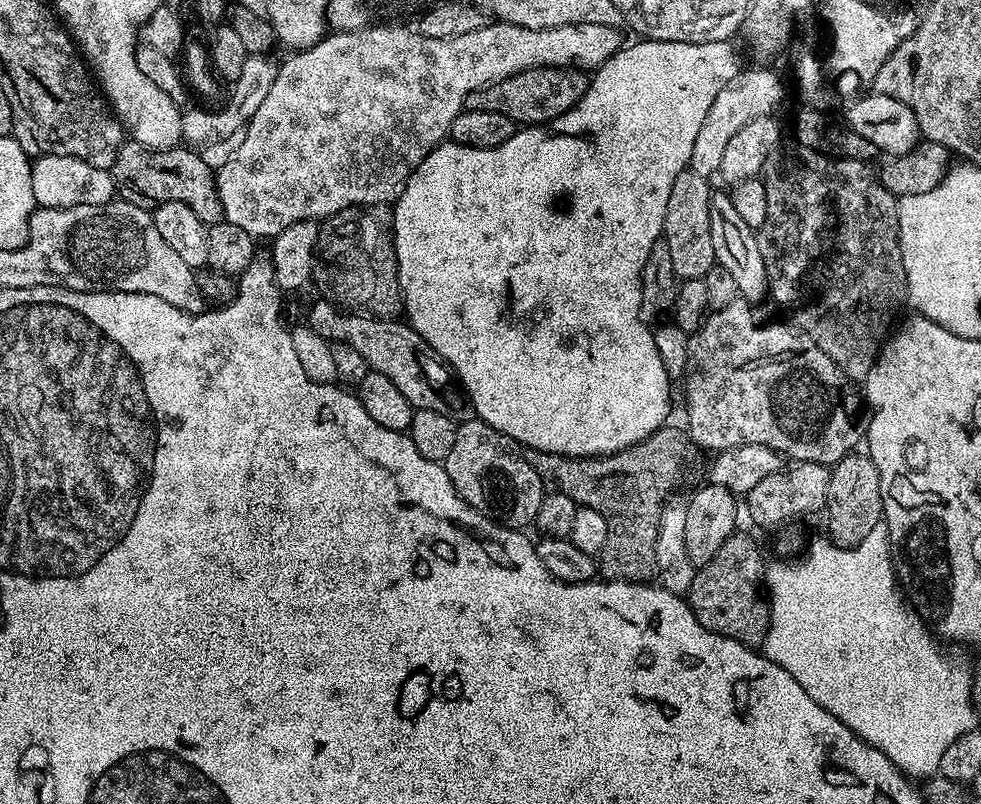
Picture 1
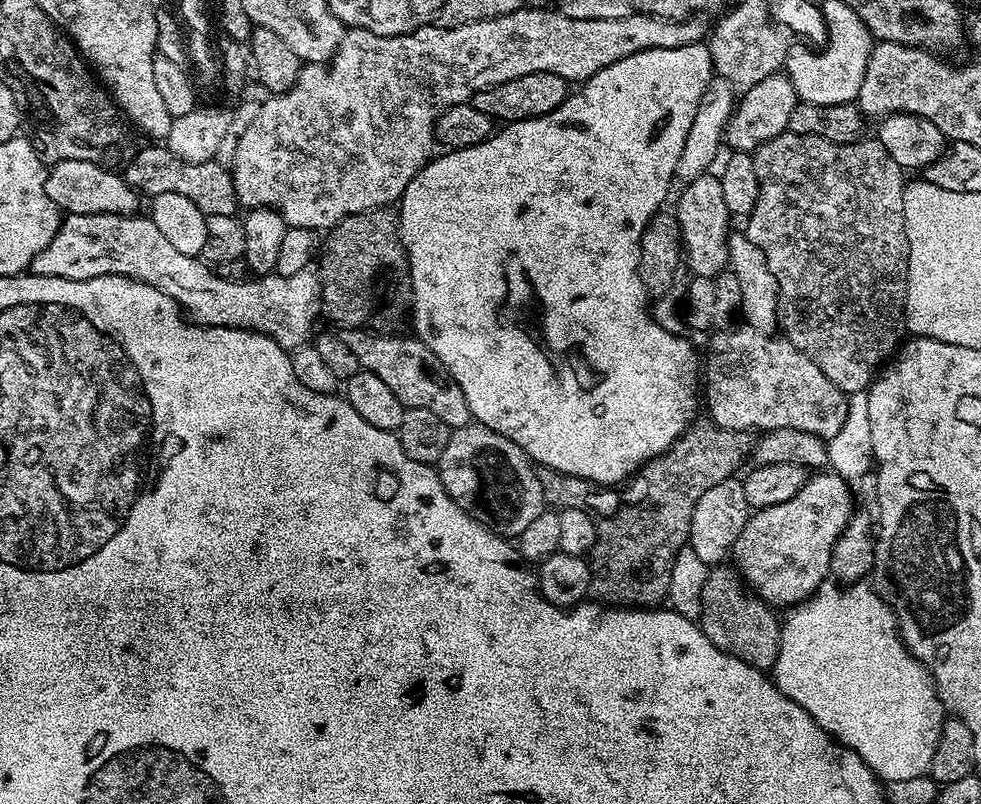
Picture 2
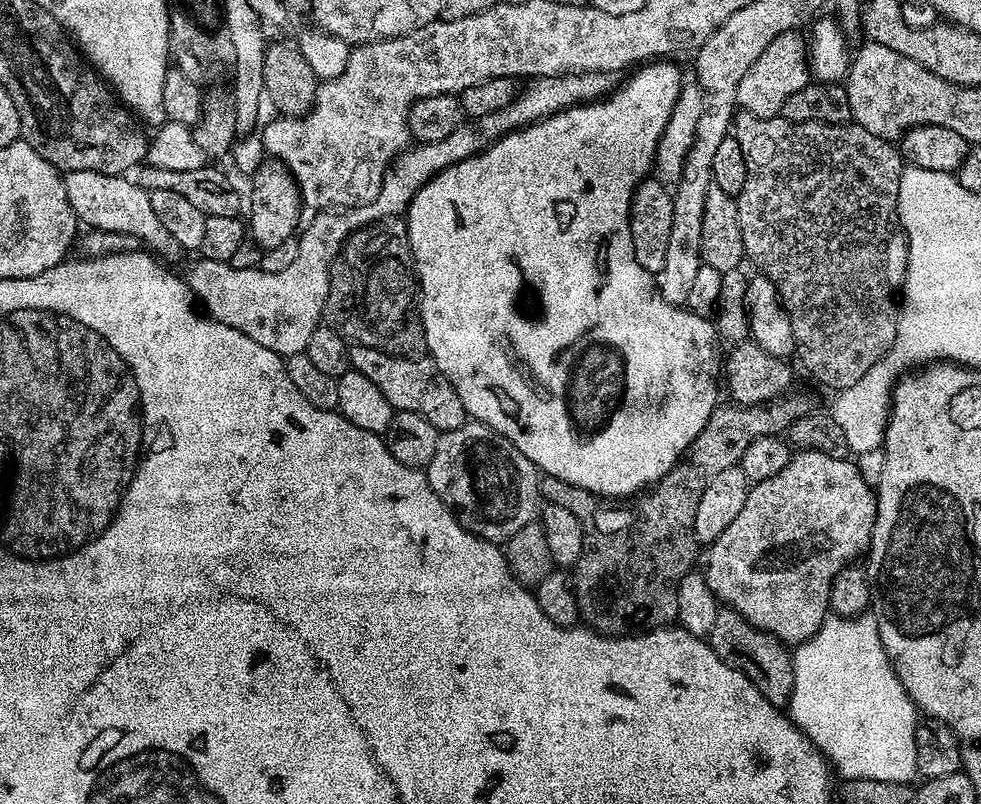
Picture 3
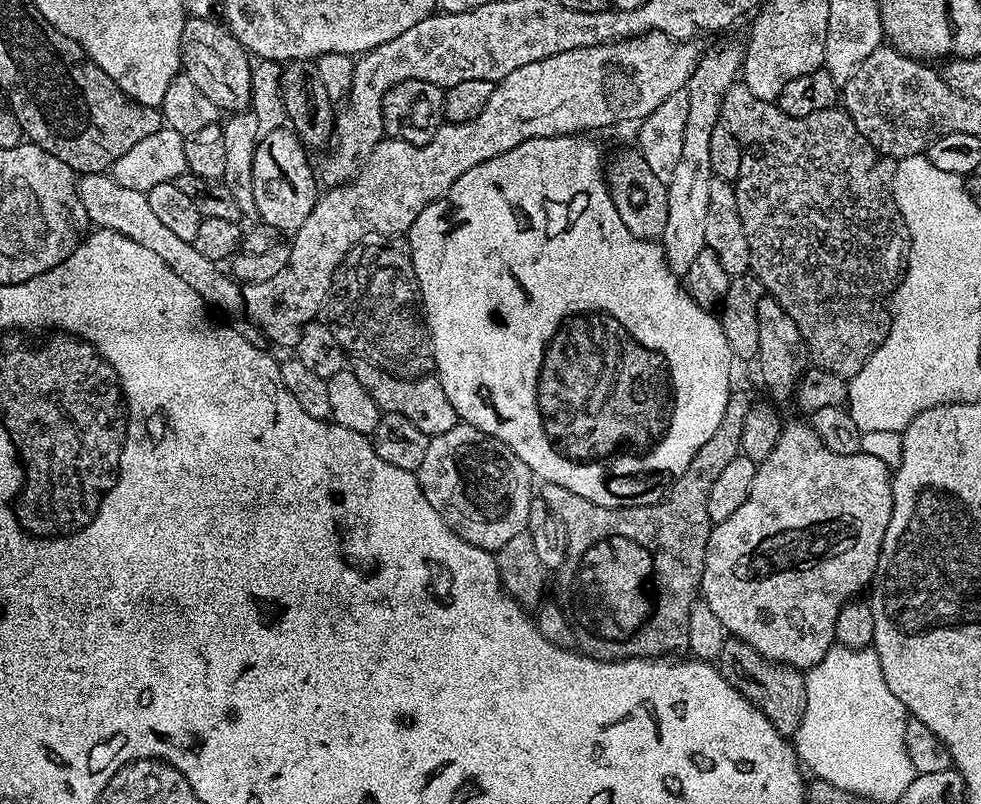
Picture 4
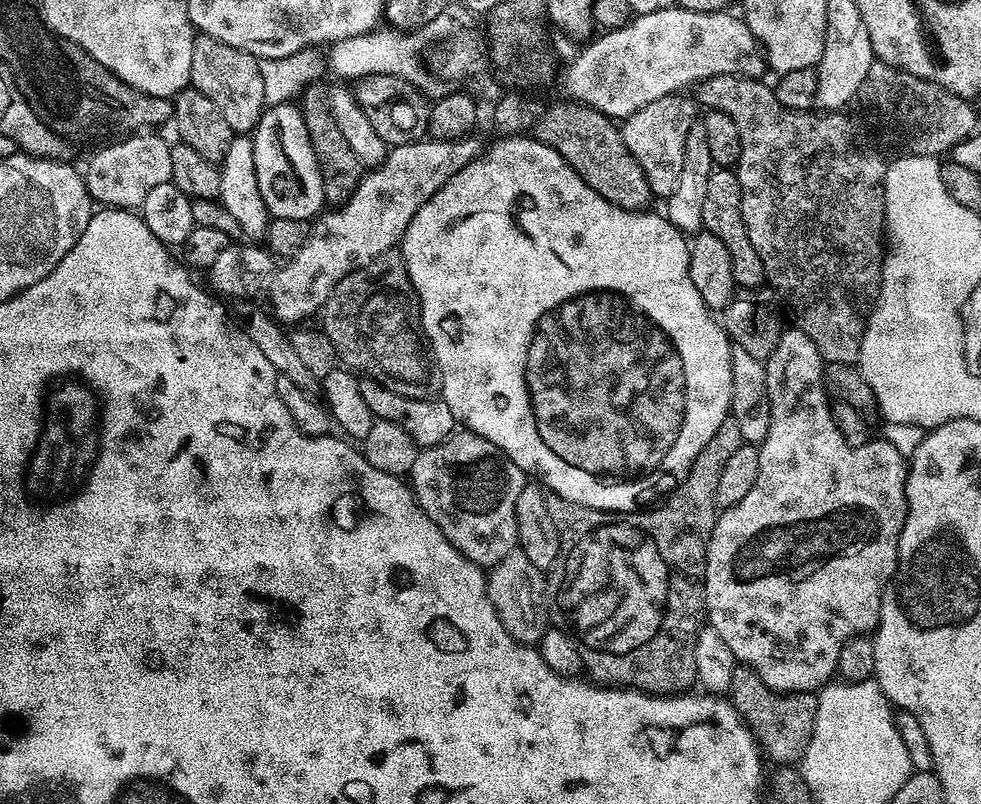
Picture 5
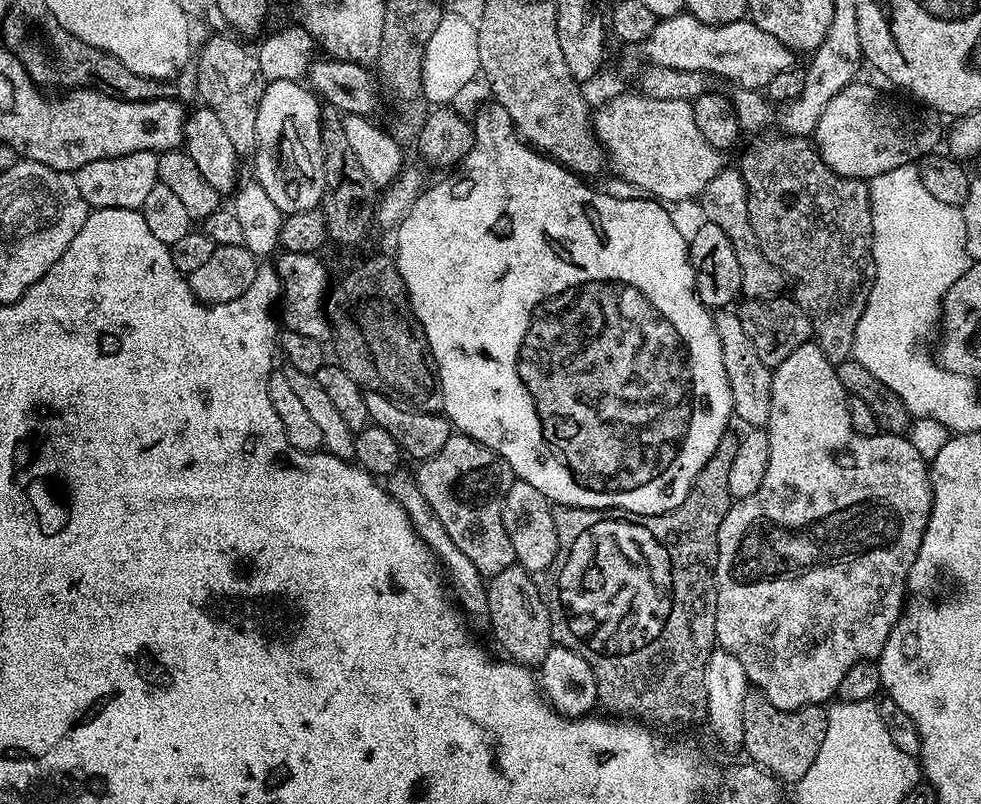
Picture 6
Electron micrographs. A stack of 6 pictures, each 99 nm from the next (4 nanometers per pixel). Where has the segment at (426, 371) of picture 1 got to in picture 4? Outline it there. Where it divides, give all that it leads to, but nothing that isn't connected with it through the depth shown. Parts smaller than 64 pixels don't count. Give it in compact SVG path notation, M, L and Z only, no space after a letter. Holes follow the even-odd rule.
M361 356L351 361L350 371L354 374L354 378L358 378L358 383L370 393L370 398L378 402L381 413L402 414L402 418L414 422L414 426L418 426L418 430L422 430L422 434L430 438L446 434L446 430L454 430L458 417L454 406L450 406L450 398L446 398L446 390L442 390L439 376L433 374L420 376L417 380L407 380L374 366L374 362Z

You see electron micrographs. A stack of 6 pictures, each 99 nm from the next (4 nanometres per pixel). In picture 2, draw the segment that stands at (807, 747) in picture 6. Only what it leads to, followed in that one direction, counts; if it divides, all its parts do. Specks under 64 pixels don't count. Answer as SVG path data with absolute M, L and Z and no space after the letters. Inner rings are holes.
M712 566L708 569L708 577L702 586L702 610L698 621L700 631L710 638L710 642L718 650L722 650L727 656L738 658L750 666L761 670L772 670L776 667L778 650L780 649L781 621L771 607L759 599L755 592L751 591L744 583L743 576L732 566Z

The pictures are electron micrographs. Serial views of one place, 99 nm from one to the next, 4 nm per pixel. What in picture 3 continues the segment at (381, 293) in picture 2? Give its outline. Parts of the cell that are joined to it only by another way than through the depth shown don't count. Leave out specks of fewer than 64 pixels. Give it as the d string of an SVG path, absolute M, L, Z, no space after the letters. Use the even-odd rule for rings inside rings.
M403 219L378 220L359 232L353 232L332 263L327 293L323 323L335 330L349 345L374 346L374 350L395 356L418 356L425 351L416 266L412 263L412 248L408 245L408 225Z

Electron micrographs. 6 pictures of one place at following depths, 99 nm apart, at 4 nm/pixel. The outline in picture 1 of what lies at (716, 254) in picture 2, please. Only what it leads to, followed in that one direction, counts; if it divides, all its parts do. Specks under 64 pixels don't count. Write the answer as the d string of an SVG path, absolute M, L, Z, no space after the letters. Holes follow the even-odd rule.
M685 170L674 178L670 199L666 201L666 218L662 242L670 250L674 262L674 274L680 280L698 280L716 263L714 242L710 242L710 197L714 191L709 177L691 170Z

